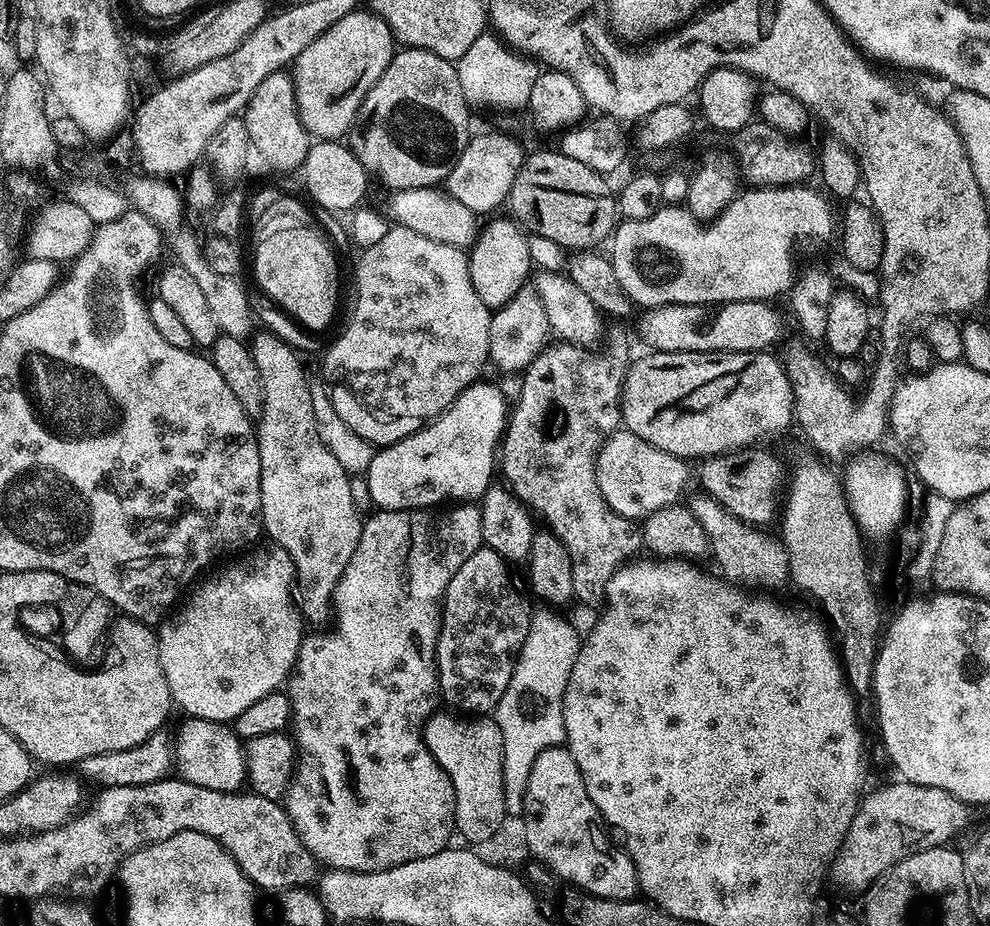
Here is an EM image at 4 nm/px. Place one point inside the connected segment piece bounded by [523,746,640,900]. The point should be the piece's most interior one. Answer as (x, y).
(566, 832)

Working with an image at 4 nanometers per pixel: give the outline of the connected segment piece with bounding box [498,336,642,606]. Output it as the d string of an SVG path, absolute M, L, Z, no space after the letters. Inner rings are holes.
M620 336L616 340L616 352L612 352L609 356L595 356L595 351L585 350L579 346L575 350L568 350L566 342L566 350L558 350L558 342L553 343L552 356L544 351L540 353L538 358L534 358L532 364L570 364L568 370L564 368L552 378L550 386L542 386L534 398L530 398L530 374L525 371L522 376L522 383L518 388L517 404L510 412L510 419L504 429L502 437L502 451L498 456L498 468L504 471L507 487L513 496L520 501L521 504L527 506L537 517L541 516L546 523L549 524L551 535L557 536L566 546L566 550L570 554L570 562L572 563L572 573L574 574L574 590L576 591L575 599L581 600L584 604L603 605L606 600L608 583L613 574L623 568L633 559L632 556L636 551L642 548L642 532L633 521L627 520L626 517L618 518L618 513L612 509L605 499L600 498L600 488L592 486L596 481L596 458L598 455L598 442L590 442L584 450L584 440L582 440L582 432L584 428L597 428L604 430L607 424L619 425L622 420L622 393L624 390L624 377L628 375L630 359L628 360L628 340L624 336ZM546 396L552 396L554 400L560 400L560 404L564 404L566 412L570 414L568 418L567 430L562 430L562 438L552 440L546 446L541 445L540 440L536 440L536 420L534 414L542 414L544 410L544 400Z

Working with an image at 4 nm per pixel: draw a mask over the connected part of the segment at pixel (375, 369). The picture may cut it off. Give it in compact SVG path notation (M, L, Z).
M399 226L389 227L384 238L379 239L374 246L363 249L359 253L360 261L356 264L356 305L352 308L352 317L344 328L344 333L333 342L324 356L324 368L332 376L337 376L338 381L349 386L360 398L366 407L374 413L387 414L389 417L409 418L416 416L427 422L445 412L449 406L471 386L481 379L480 371L484 363L489 363L488 347L490 346L490 322L492 312L478 298L478 290L474 290L474 282L470 282L470 266L468 265L468 252L463 248L455 248L442 242L434 242L422 234L409 228Z

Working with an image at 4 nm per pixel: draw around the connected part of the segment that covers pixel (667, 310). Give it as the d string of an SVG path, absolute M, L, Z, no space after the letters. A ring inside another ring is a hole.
M743 300L712 307L706 304L667 304L643 313L640 336L657 352L763 352L780 340L784 320L771 303Z

